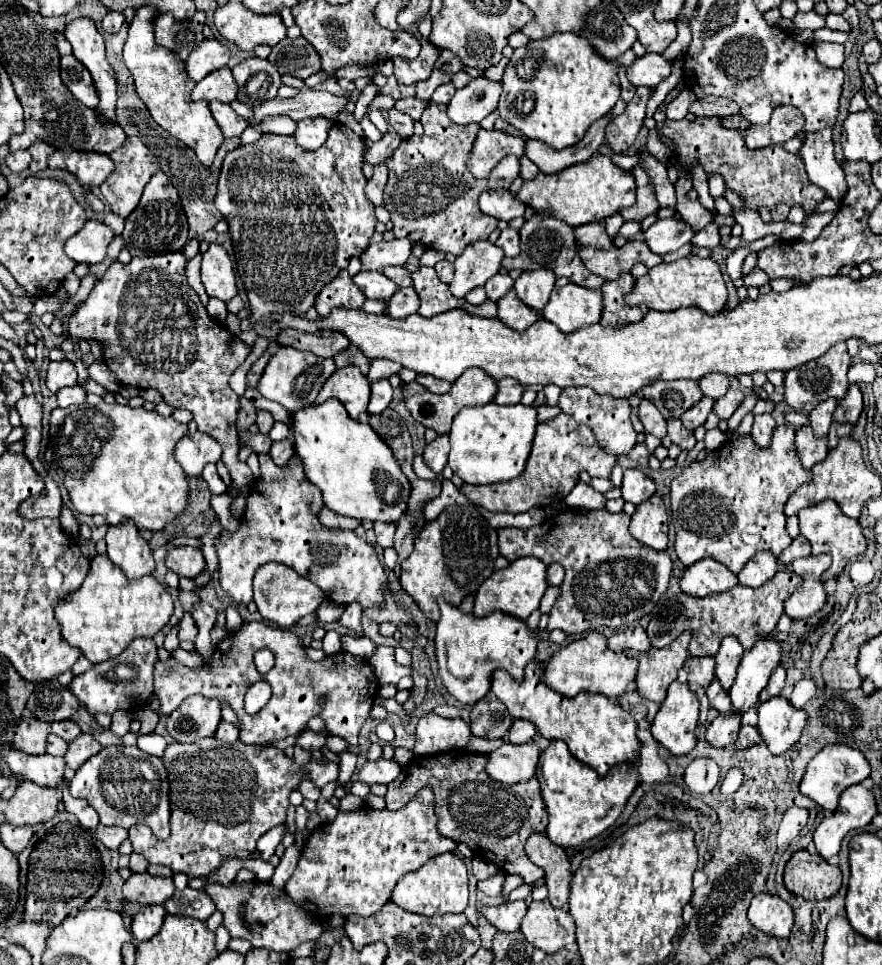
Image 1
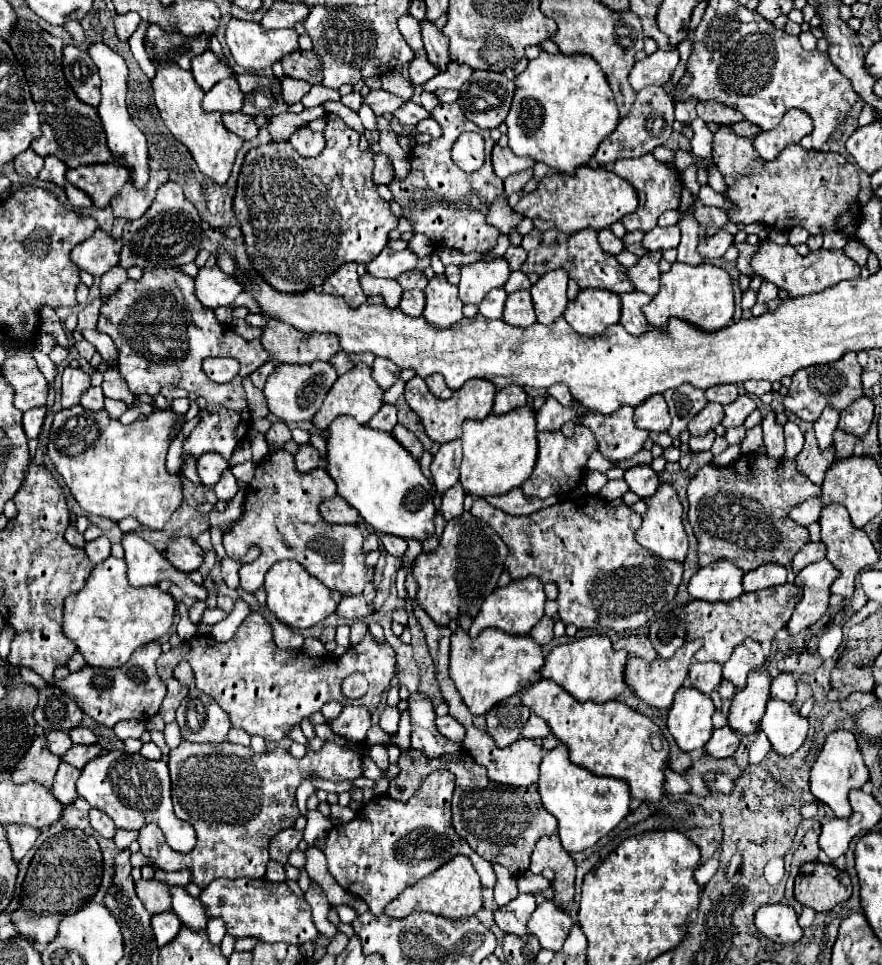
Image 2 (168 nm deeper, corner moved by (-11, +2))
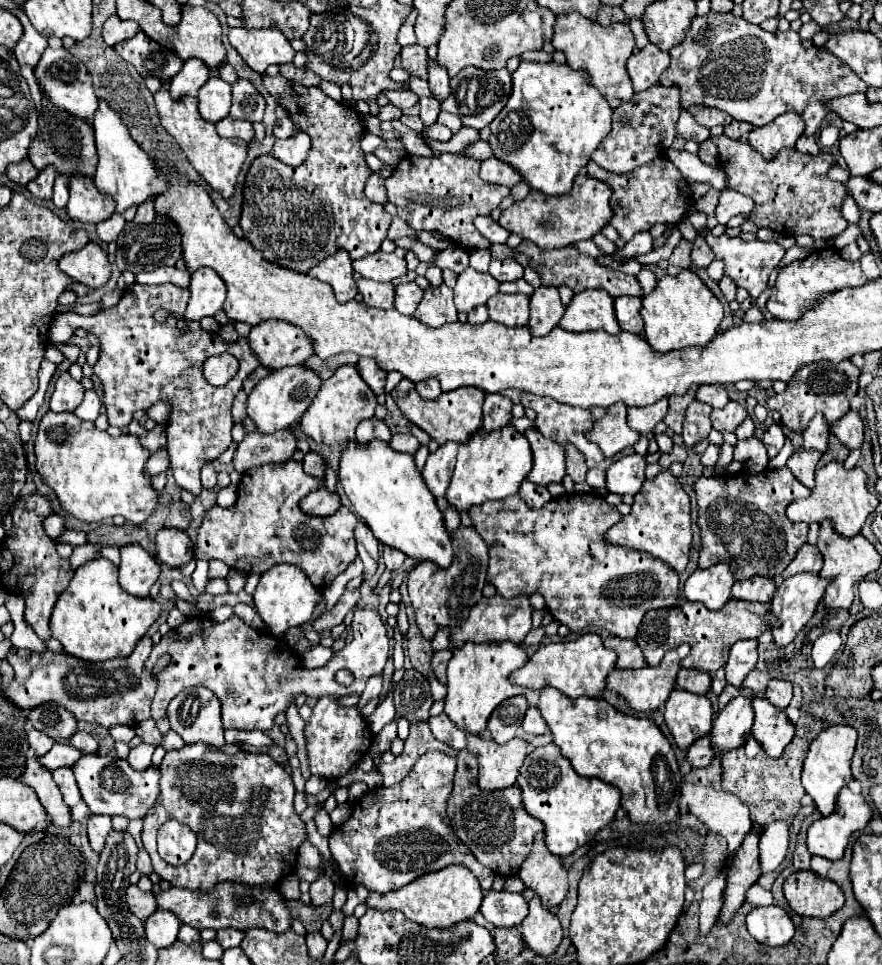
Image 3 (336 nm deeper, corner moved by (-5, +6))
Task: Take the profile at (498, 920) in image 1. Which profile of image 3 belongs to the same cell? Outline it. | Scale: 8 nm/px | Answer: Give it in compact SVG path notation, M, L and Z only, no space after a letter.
M488 892L480 906L482 916L496 928L520 926L528 916L528 902L522 894L514 892Z

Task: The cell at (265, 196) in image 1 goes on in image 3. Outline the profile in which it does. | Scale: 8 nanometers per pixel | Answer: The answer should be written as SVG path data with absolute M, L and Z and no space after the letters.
M280 74L274 78L264 76L264 86L276 98L276 104L287 109L291 120L293 113L293 119L299 124L296 125L298 129L310 134L312 152L306 162L296 168L274 160L272 154L262 154L250 164L244 180L244 206L240 216L240 228L244 230L244 238L256 250L260 250L268 262L302 274L310 272L314 264L334 254L336 250L346 250L352 260L376 252L390 228L390 214L384 210L382 204L366 200L364 194L364 182L372 170L364 162L364 152L360 148L360 140L366 134L360 114L352 106L338 104L320 88L292 84Z

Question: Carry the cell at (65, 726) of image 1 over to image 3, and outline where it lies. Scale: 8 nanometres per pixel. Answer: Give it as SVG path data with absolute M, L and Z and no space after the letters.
M76 732L72 738L70 738L70 744L74 748L78 748L82 754L94 754L98 750L98 744L96 740L88 734L88 732Z

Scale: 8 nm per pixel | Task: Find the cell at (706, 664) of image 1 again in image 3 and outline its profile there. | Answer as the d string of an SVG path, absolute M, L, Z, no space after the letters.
M680 668L678 672L678 688L688 690L692 694L706 694L710 690L710 674L708 672L698 672L698 670L688 670L688 668Z

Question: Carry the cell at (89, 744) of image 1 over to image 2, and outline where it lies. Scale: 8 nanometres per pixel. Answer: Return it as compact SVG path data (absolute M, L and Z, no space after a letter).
M78 744L78 746L72 746L60 760L68 762L68 764L72 764L76 768L84 768L84 764L90 762L92 758L96 758L98 752L100 752L98 744L94 744L94 746L80 746Z

